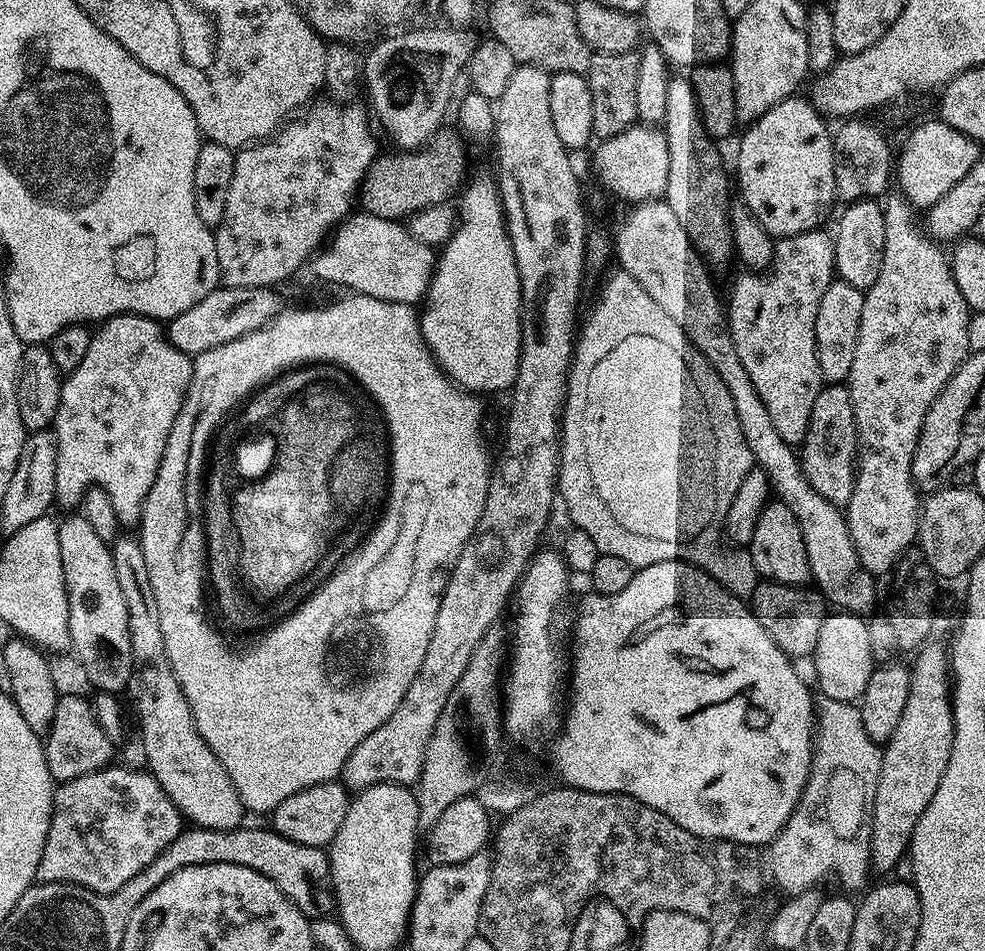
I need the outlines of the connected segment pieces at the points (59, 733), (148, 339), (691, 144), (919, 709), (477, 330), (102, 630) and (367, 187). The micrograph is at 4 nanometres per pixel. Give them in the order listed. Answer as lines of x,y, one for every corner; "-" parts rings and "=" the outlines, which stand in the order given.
61,695
58,706
54,706
54,722
43,737
46,766
50,770
53,781
73,780
82,774
97,772
113,763
112,737
98,726
98,718
92,709
91,699
83,700
80,696
=
113,316
92,332
90,350
82,358
78,370
67,373
60,385
60,401
54,425
56,465
54,486
56,504
72,510
81,503
88,488
101,488
110,494
121,525
140,523
144,499
154,486
170,430
182,410
188,388
192,385
193,357
169,344
161,321
148,316
=
673,75
666,89
666,118
662,131
670,146
670,178
663,199
667,200
670,210
674,210
679,225
686,230
701,257
712,266
724,264
734,256
732,227
728,221
730,172
724,169
724,160
716,149
719,148
717,141
702,126
692,82
687,75
=
929,642
915,653
914,659
910,664
912,677
902,719
880,754
878,786
874,790
870,831
866,836
872,851
873,873
891,873
909,851
914,826
922,818
922,810
930,806
942,774
946,774
954,742
949,653
945,649
943,652
935,642
=
492,179
465,183
459,193
459,200
457,226
452,237
439,249
436,268
428,283
428,293
424,295
418,312
420,333
428,343
432,357
456,387
473,394
507,393
518,374
522,342
520,279
518,266
514,262
514,250
510,246
508,225
504,222
504,207
500,201
497,181
=
68,514
65,520
59,521
60,529
58,530
58,547
62,554
62,574
66,582
66,594
68,595
68,625
70,626
70,638
72,639
71,651
76,652
76,656
80,659
80,664
84,667
84,672
88,675
88,680
93,684
96,692
111,692
120,694
124,687
131,685
134,680
134,661
132,659
132,646
130,644
130,622
126,614
126,598
122,594
122,589
118,587
118,578
114,574
114,558
112,550
107,541
98,538
97,532
90,527
90,522
86,522
86,518
82,514
=
441,130
423,148
396,150
393,151
393,156
377,155
375,162
368,167
368,172
360,183
359,207
371,216
404,222
424,207
451,201
461,191
466,180
464,171
468,168
468,156
464,153
465,141
459,135
456,136
451,136
447,130

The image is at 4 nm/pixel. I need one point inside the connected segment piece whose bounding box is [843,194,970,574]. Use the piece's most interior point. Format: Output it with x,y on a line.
913,336

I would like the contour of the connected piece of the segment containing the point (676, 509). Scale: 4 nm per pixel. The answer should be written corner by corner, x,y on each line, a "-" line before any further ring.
616,270
616,273
605,282
600,288
600,297
596,300
596,305
592,308
592,313
588,316
588,321
582,324
582,340
584,336
584,344
577,343
574,348
574,359
568,374
568,394
566,397
566,415
562,420
562,439
560,441
560,479
558,481
558,496
561,501
565,500
564,508
568,511
568,516
574,522
575,527
584,528
586,534
590,534
594,546
598,546
601,554
614,554
614,558
622,558
625,562
630,562
630,566
634,569
642,569
651,564
657,564
663,560
682,560
685,564
694,564
698,568
704,569
708,575
712,576
724,588
734,596
741,598
751,597
752,591
756,589
758,583
758,573
752,564
751,555
744,550
729,550
722,543
722,529
724,519
728,517
730,510
730,502
734,502
734,494
738,494
738,486
742,486
742,478
746,478
746,474
752,467
754,461
750,446
746,446
746,438
742,434
742,426
738,426
738,418
734,414
734,398
730,398
730,394
726,390
726,386
720,383
720,379
715,376
710,366
710,362
706,362
706,358
697,348
689,343
688,339
681,333
678,322
674,322
674,318
670,318
670,314
666,314
666,310
662,310
662,306
658,306
658,302
654,302
654,298
650,298
650,294
646,294
646,290
642,290
642,286
638,286
638,282
634,282
634,278
630,278
630,274
626,274
623,270

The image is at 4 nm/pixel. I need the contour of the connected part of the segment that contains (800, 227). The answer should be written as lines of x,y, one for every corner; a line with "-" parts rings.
789,96
747,125
736,156
734,184
740,187
739,199
773,238
813,231
837,199
833,133
824,125
825,117
802,96

